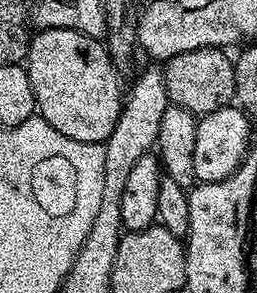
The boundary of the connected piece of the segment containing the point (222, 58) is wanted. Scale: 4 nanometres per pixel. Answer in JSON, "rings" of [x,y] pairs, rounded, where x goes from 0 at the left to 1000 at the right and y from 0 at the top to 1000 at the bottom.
{"rings":[[[848,164],[724,171],[724,184],[677,184],[677,198],[634,208],[630,242],[646,280],[646,321],[681,365],[739,375],[774,403],[852,369],[891,365],[918,321],[907,195]]]}

